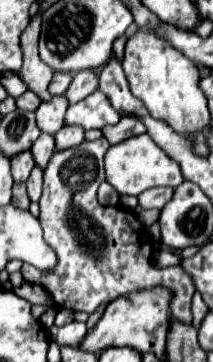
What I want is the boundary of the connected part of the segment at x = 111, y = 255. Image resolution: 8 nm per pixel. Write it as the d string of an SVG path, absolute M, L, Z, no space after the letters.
M101 136L99 140L83 140L75 148L67 150L57 150L47 168L45 168L45 182L43 182L43 196L39 200L41 214L39 220L43 224L45 240L51 248L55 248L59 256L59 266L57 272L39 272L31 264L23 264L21 274L27 282L43 286L51 298L53 304L63 310L73 310L73 312L87 312L91 314L99 304L109 304L111 300L119 298L121 294L131 294L137 290L145 288L155 288L157 284L161 288L173 290L173 304L171 310L179 320L191 322L191 296L195 294L193 280L185 276L181 266L169 266L169 268L155 268L151 264L151 254L153 254L153 244L149 240L149 230L139 222L139 218L133 212L125 212L125 208L115 208L115 206L101 206L97 202L97 188L105 180L105 170L103 170L103 156L109 148L109 142Z

